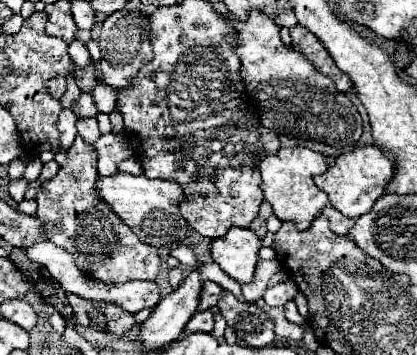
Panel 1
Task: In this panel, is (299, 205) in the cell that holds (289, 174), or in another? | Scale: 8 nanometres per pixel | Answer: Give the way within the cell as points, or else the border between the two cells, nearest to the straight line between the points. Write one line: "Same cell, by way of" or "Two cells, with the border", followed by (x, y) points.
Same cell, by way of (290, 204)

